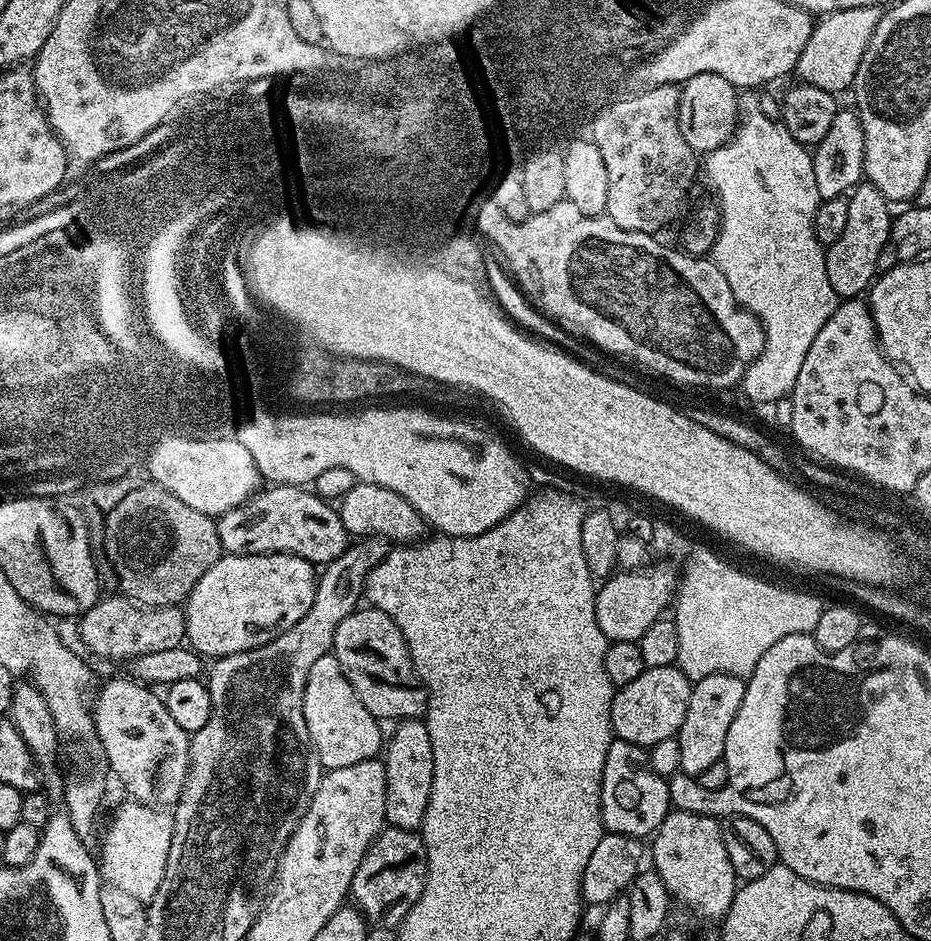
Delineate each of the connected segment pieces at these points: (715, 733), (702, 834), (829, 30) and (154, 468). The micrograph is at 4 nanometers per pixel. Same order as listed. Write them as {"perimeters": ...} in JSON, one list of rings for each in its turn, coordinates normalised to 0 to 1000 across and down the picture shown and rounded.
{"perimeters":[[[[763,716],[744,726],[737,763],[733,763],[733,772],[724,786],[724,792],[730,798],[729,819],[751,827],[754,818],[778,807],[780,780],[784,777],[784,767],[788,767],[788,759],[793,759],[793,750],[797,750],[799,729],[800,724],[788,716]]],[[[719,862],[716,869],[699,889],[698,896],[700,896],[700,901],[698,897],[699,921],[711,933],[711,937],[715,937],[715,946],[727,962],[736,961],[745,972],[757,973],[760,978],[772,979],[782,970],[793,936],[788,929],[788,920],[784,920],[784,911],[780,909],[780,898],[776,896],[776,882],[770,868]]],[[[942,6],[902,9],[875,22],[870,40],[857,62],[853,77],[863,88],[873,89],[895,100],[910,99],[915,92],[926,57],[943,28],[947,13]]],[[[198,468],[175,471],[157,492],[157,502],[179,523],[195,529],[200,538],[208,538],[208,542],[217,542],[217,546],[229,550],[263,536],[269,527],[275,526],[281,514],[269,478],[260,478],[245,469],[241,472],[198,472]]]]}

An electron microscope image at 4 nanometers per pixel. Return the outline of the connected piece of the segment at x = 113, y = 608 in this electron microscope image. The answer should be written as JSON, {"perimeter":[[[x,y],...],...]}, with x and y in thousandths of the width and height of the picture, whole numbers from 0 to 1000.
{"perimeter":[[[132,631],[124,632],[113,632],[85,656],[86,680],[101,696],[112,701],[139,704],[146,698],[170,691],[184,691],[199,683],[198,650],[192,645],[156,646]]]}

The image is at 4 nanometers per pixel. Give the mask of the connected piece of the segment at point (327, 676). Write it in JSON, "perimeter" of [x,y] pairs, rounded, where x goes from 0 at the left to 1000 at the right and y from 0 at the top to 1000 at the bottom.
{"perimeter":[[[357,695],[342,699],[333,711],[327,734],[327,762],[345,817],[380,814],[380,810],[393,810],[409,802],[409,766],[393,755]]]}

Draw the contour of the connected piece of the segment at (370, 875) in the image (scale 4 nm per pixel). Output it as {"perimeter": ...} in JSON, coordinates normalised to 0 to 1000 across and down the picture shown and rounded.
{"perimeter":[[[414,879],[393,903],[378,934],[376,956],[396,983],[429,983],[434,972],[449,959],[460,932],[460,898],[447,882]]]}

